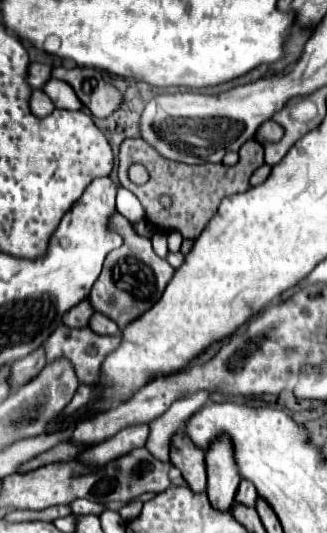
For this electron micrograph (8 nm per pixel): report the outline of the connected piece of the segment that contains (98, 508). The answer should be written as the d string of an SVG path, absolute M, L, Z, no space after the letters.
M73 500L69 508L73 514L97 514L97 516L105 510L101 504L91 502L91 500Z

